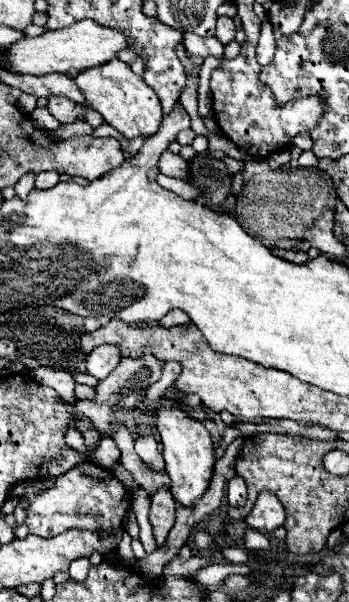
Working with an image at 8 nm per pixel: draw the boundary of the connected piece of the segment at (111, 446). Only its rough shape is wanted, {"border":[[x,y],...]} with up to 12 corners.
{"border":[[104,437],[88,461],[112,469],[121,455],[111,437]]}

